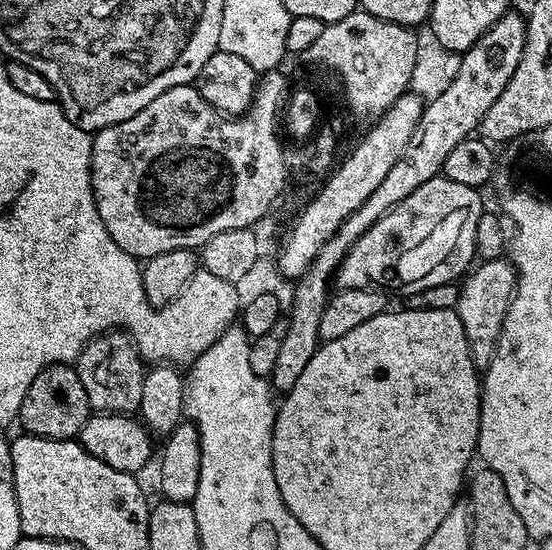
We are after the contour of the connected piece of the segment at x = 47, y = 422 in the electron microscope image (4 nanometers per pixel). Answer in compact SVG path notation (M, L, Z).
M59 364L44 368L32 380L28 392L24 392L24 404L20 404L20 412L17 421L22 422L21 429L28 434L35 434L37 438L65 438L74 440L81 435L84 424L92 417L92 411L88 404L88 392L84 392L84 384L80 384L80 376L77 369L70 364Z

